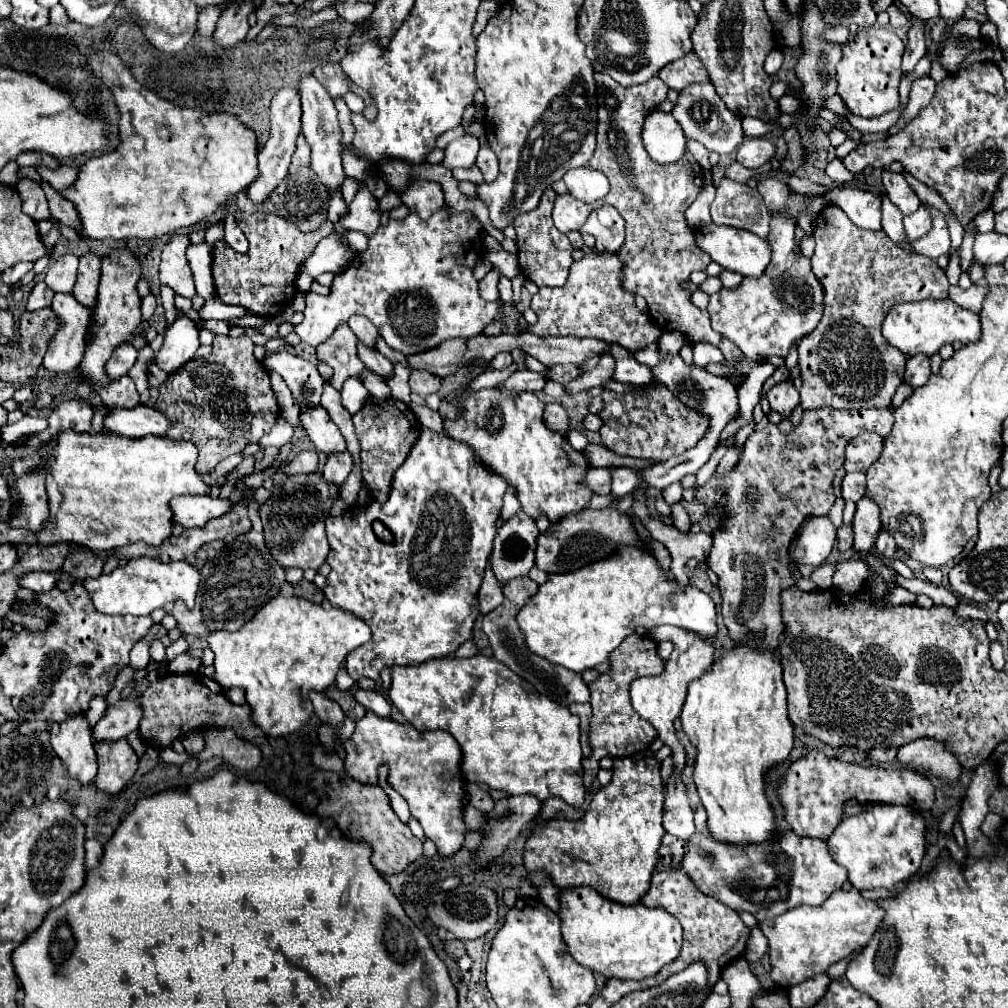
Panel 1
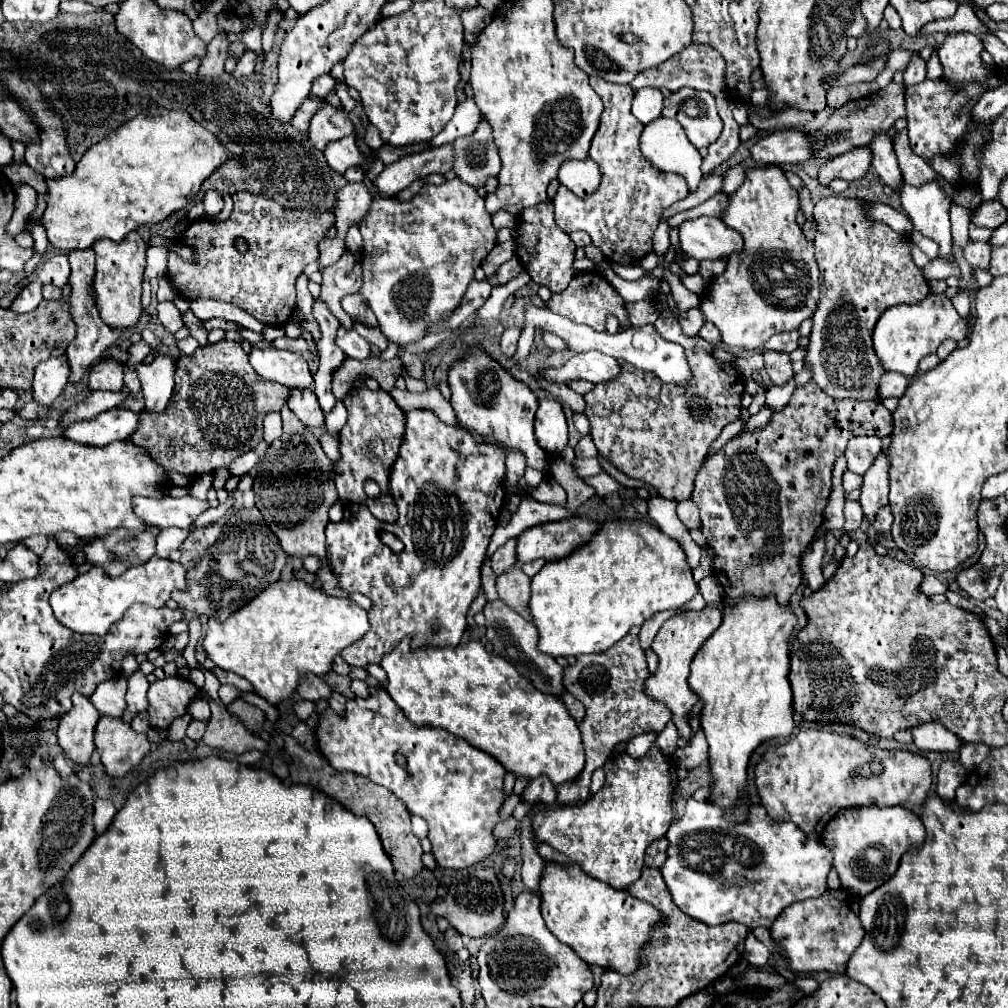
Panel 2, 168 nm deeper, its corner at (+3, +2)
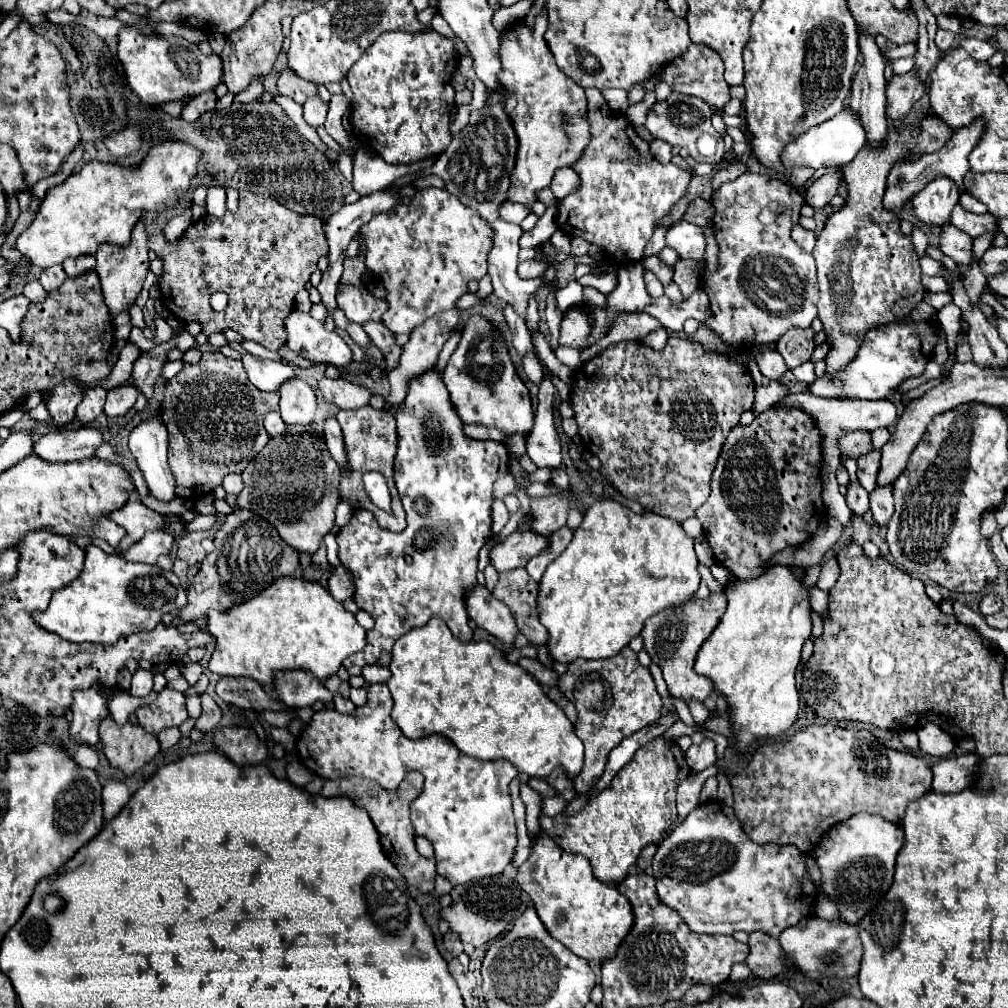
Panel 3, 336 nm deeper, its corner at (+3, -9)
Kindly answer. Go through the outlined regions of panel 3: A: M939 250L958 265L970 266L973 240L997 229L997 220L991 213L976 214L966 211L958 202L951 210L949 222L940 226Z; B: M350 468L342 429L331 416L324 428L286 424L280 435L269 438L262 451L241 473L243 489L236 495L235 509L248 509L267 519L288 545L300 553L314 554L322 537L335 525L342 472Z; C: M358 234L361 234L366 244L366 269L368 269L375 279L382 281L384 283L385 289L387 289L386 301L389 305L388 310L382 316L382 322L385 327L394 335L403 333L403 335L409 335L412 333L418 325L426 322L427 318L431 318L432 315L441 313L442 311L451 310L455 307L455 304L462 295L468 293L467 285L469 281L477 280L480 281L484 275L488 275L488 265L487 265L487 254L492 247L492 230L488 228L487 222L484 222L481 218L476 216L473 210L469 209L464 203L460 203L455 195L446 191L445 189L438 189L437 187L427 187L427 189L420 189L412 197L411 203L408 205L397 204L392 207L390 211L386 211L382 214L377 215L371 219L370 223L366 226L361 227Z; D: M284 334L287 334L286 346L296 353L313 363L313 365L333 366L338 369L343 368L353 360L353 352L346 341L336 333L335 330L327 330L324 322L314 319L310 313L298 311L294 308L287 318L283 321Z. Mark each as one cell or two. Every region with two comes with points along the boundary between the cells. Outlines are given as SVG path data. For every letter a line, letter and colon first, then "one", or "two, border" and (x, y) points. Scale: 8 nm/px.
A: two, border (949, 222), (966, 232), (973, 239)
B: two, border (321, 429), (324, 443), (336, 465), (342, 471)
C: one
D: one

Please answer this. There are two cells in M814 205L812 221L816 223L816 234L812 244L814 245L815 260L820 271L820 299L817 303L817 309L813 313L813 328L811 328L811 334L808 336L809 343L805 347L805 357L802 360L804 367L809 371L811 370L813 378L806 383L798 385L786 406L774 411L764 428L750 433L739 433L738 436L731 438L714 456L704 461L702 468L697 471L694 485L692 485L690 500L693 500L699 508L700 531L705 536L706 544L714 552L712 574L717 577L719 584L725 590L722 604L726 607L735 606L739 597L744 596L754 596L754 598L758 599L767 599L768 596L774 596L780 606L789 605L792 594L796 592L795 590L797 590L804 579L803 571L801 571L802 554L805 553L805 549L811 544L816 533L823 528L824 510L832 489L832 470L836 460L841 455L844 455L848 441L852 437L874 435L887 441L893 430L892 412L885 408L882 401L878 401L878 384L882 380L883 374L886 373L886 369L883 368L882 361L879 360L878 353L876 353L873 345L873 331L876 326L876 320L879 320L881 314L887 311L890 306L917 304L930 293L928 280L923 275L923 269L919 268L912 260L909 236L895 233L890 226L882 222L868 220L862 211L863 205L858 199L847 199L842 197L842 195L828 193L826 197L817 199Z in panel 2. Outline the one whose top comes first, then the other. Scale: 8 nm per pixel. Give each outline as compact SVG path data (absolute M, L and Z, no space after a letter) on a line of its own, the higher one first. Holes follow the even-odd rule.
M828 193L826 197L817 199L814 205L812 221L816 223L816 234L812 244L820 271L820 299L813 313L813 328L802 361L804 367L811 370L816 386L834 400L878 400L878 384L886 369L873 345L876 320L890 306L917 304L925 299L930 293L928 280L923 275L923 269L912 260L909 236L895 233L882 222L868 220L858 199Z
M810 380L798 385L786 406L774 411L764 428L739 433L704 461L695 476L690 500L699 508L700 531L714 552L712 574L725 590L724 606L735 606L739 597L744 596L758 599L774 596L780 606L789 605L792 594L804 579L802 554L823 528L836 460L844 455L852 437L874 435L887 441L892 430L892 412L885 408L882 401L834 400Z

